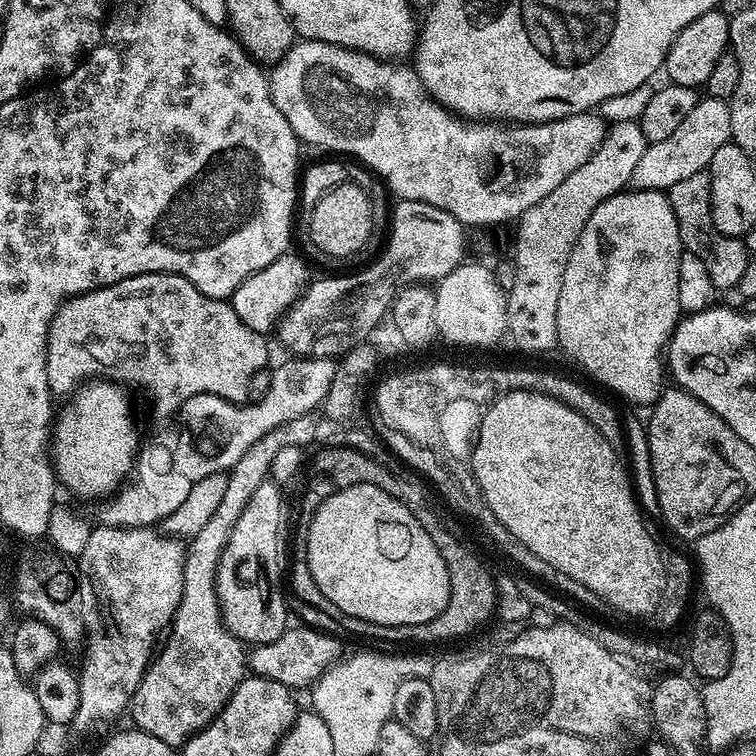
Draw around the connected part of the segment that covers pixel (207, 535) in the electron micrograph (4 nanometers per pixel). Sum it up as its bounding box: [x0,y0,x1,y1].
[130,414,316,749]

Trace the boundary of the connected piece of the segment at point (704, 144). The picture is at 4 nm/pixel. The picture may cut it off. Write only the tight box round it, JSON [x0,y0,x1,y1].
[631,98,731,190]

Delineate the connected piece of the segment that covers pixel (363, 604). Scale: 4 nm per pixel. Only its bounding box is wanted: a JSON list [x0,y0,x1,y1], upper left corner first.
[306,484,451,626]

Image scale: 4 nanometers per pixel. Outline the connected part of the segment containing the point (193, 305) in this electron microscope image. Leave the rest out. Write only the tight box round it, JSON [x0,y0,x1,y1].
[46,272,268,413]

